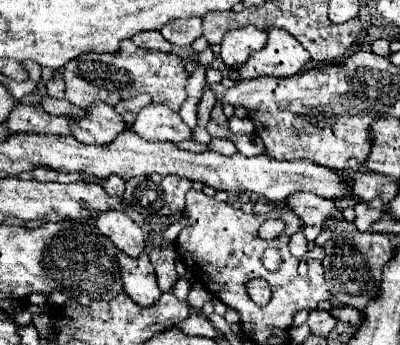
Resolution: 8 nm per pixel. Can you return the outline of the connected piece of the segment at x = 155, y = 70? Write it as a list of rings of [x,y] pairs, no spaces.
[[[124,40],[120,52],[114,54],[82,54],[70,60],[62,78],[66,82],[66,100],[78,108],[88,108],[94,102],[106,102],[116,106],[120,100],[134,98],[138,94],[150,94],[152,102],[166,104],[178,112],[186,100],[186,78],[190,74],[184,68],[184,60],[174,52],[154,52],[136,46],[132,40]]]

